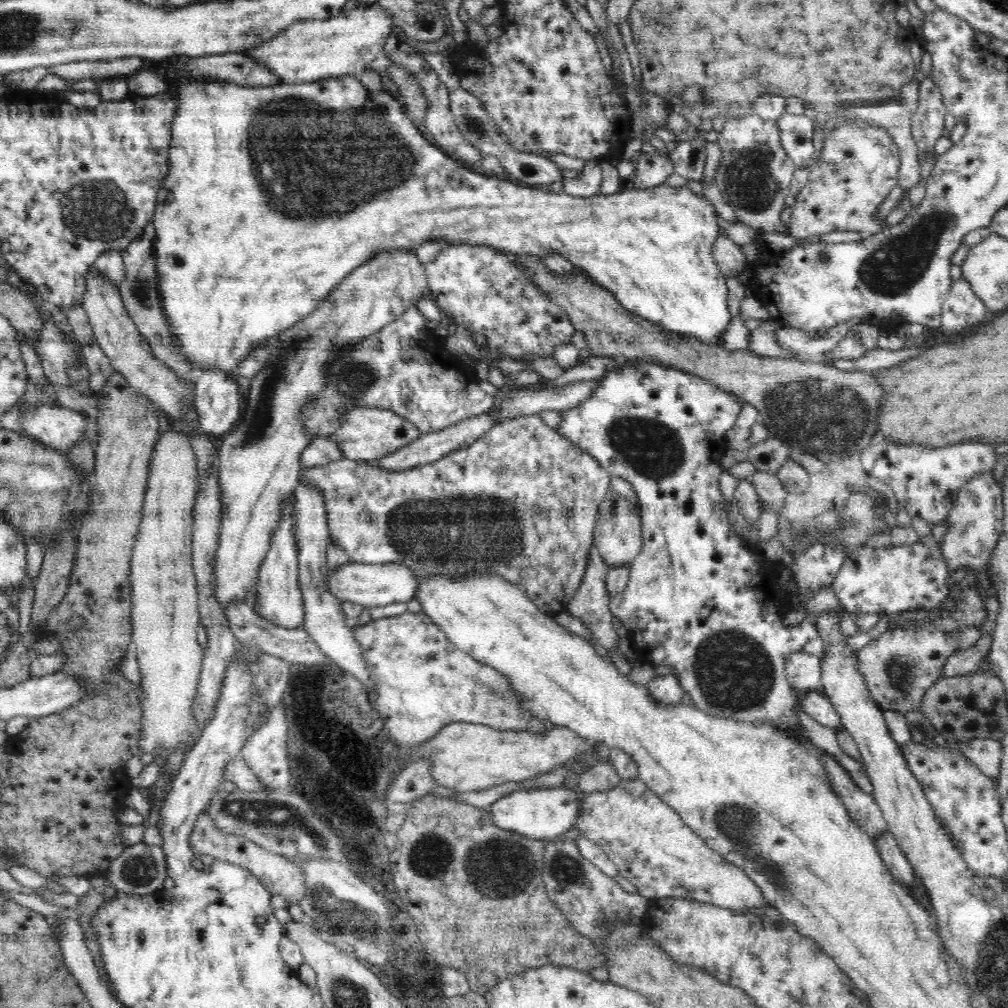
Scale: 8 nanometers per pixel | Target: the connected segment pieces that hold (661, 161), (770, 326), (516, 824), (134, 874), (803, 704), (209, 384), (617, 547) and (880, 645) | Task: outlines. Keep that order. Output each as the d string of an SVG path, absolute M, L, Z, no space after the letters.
M642 156L634 173L634 189L650 189L660 186L668 176L676 173L669 156Z
M772 319L761 321L760 326L750 334L750 344L748 344L747 350L760 356L798 358L796 352L778 345L778 339L776 339L777 328L778 325Z
M551 788L520 789L502 796L492 804L490 813L494 824L501 829L544 840L552 839L576 827L584 793L579 789Z
M142 841L127 846L104 874L117 891L126 892L130 896L162 891L167 876L163 848Z
M806 691L799 702L802 711L824 726L829 726L837 734L838 729L844 729L841 716L826 695L818 691Z
M198 370L195 380L195 408L199 430L208 436L228 434L238 420L238 383L234 375L214 370Z
M612 488L600 503L599 515L595 524L594 544L596 544L604 562L609 564L610 567L630 565L642 548L643 534L637 508L636 503L628 501Z
M906 626L887 630L857 652L857 668L866 679L868 692L879 708L904 715L908 710L920 711L925 690L944 678L942 671L946 659L958 650L974 647L980 638L979 627L966 627L957 638L930 628L914 630Z

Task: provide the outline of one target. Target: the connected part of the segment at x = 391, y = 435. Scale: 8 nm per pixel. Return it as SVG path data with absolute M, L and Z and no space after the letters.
M354 407L340 414L340 428L330 434L330 439L338 443L342 456L355 461L376 461L399 448L408 446L420 438L421 432L416 425L390 410L375 407Z

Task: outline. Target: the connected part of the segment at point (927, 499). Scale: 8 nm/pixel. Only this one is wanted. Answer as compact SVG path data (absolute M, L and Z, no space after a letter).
M890 440L872 444L862 452L862 466L868 476L883 480L893 490L900 509L906 510L912 519L926 520L933 525L947 518L954 506L956 494L966 482L976 474L992 471L996 464L1004 460L994 446L986 442L960 442L944 448L926 448L926 446L900 446Z

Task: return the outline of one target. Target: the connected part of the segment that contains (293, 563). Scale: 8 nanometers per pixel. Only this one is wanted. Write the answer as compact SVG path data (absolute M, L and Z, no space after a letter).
M293 494L286 498L282 518L270 542L270 550L259 568L255 583L255 604L258 615L272 625L286 629L303 627L305 622L304 599L299 585L299 564L297 557L296 537L294 532L295 520L293 511Z

